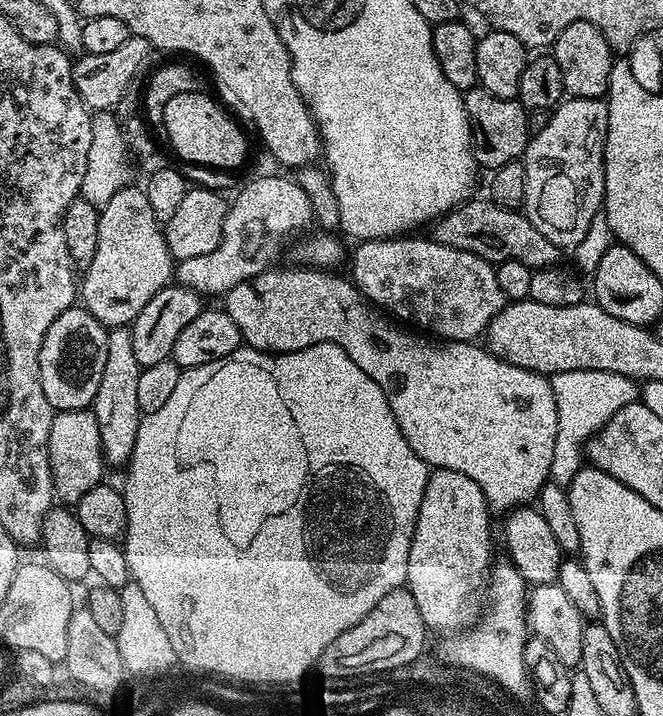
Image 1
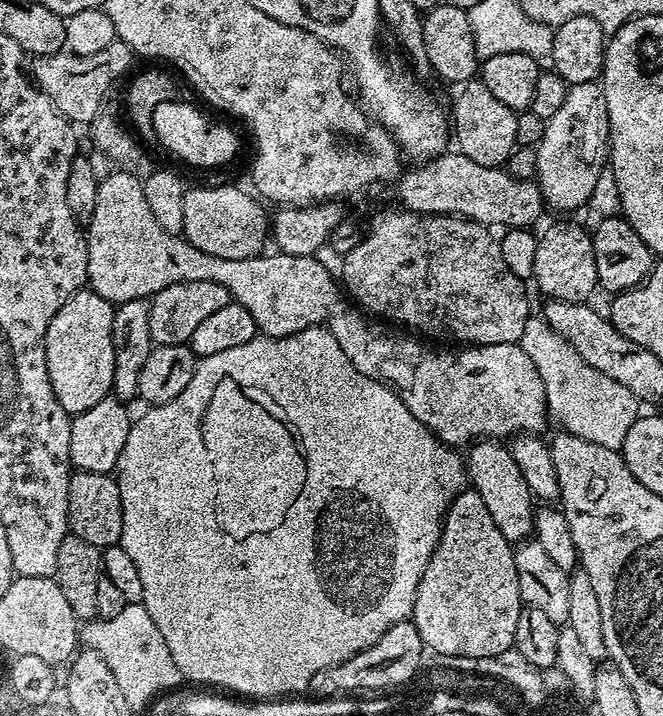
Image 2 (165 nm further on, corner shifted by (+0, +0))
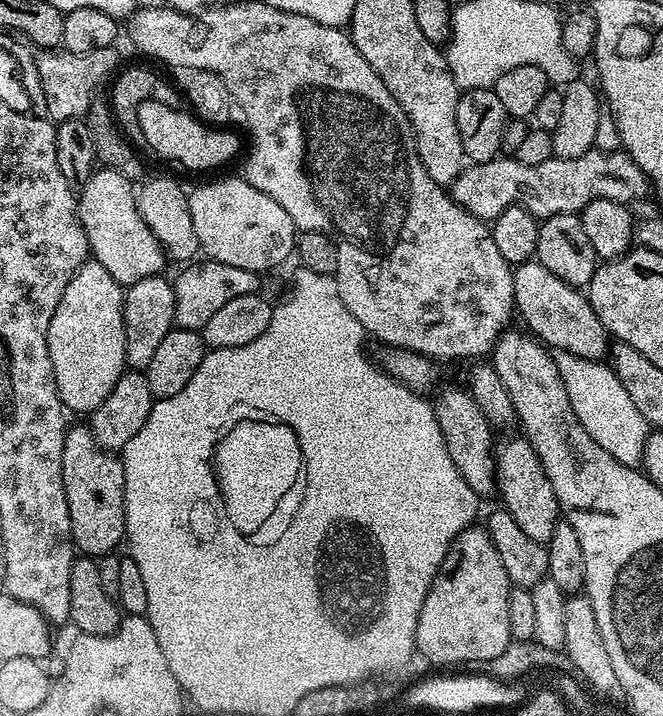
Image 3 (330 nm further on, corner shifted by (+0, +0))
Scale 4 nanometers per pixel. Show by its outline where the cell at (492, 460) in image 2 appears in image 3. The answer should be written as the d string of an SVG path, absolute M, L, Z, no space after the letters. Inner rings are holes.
M444 388L434 399L438 426L442 430L442 438L446 442L446 450L458 466L462 478L466 478L466 484L470 490L474 490L477 498L484 496L496 496L496 458L494 455L494 443L492 434L494 428L489 424L478 408L478 404L468 390L460 388Z

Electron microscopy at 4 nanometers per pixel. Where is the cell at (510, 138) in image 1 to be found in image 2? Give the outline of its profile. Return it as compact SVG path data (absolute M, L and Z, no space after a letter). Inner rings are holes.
M479 78L467 80L455 92L452 112L450 108L450 124L454 129L454 144L457 144L458 152L481 166L499 168L507 165L510 154L518 146L517 109L498 102L498 98L490 94L490 89Z

